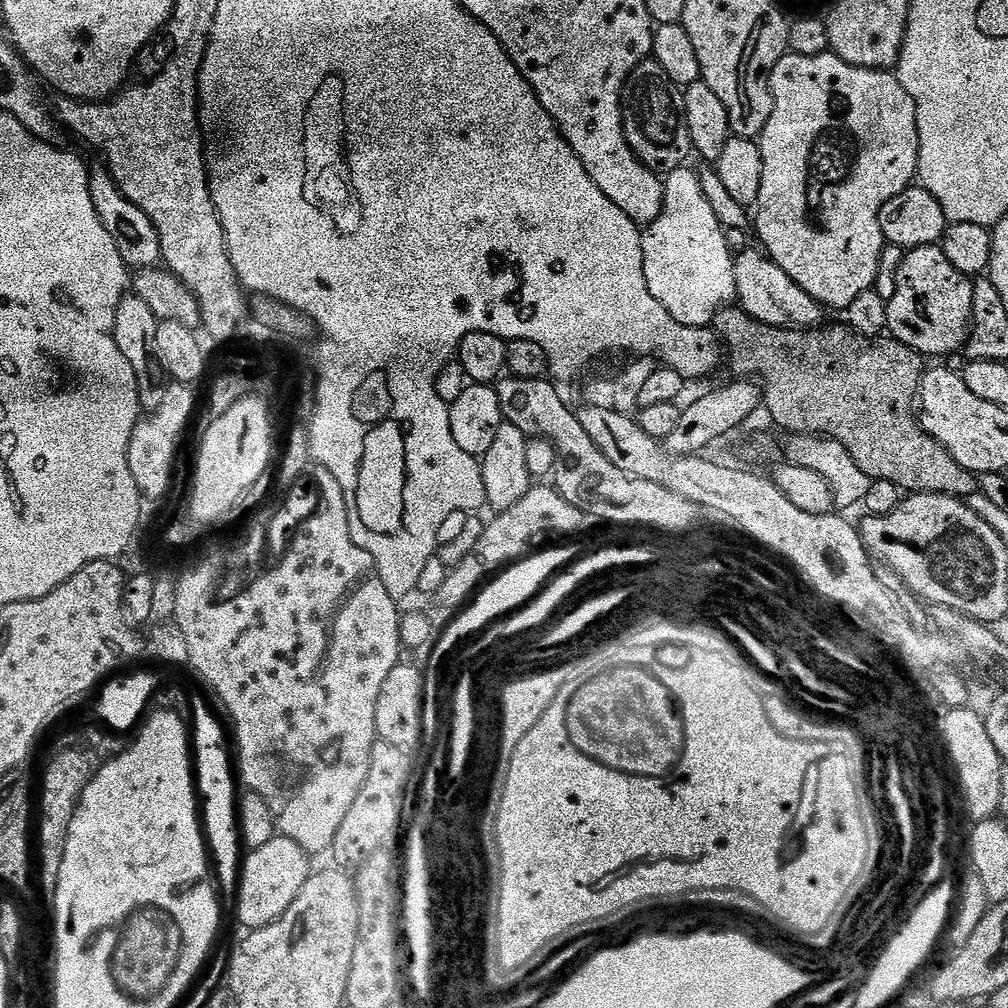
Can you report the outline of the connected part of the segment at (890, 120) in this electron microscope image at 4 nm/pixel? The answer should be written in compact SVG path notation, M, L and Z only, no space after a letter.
M829 50L817 56L798 56L785 54L772 68L766 80L770 93L770 107L764 128L760 131L758 145L761 158L761 178L758 198L754 205L754 228L760 235L763 251L794 283L810 298L814 298L825 309L843 310L858 298L858 294L869 291L875 285L878 274L878 262L886 243L880 229L880 207L894 194L902 194L917 179L916 174L916 127L915 113L908 95L900 86L899 80L891 71L879 68L859 68L838 58Z

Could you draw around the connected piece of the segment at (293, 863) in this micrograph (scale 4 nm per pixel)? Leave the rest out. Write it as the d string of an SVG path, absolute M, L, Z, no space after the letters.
M279 834L270 842L266 842L266 846L253 848L247 855L248 857L245 860L243 857L242 867L238 872L240 901L236 904L236 912L240 915L241 922L245 924L245 929L255 930L270 926L275 920L282 918L282 914L286 914L286 910L290 910L290 902L294 902L294 898L298 898L298 890L302 890L302 886L306 886L308 881L310 875L308 860L310 860L310 856L298 842Z

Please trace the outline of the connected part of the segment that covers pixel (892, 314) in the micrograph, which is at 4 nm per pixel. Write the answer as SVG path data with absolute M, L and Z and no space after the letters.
M927 244L921 248L905 251L904 260L898 266L894 296L888 300L887 335L913 348L921 357L944 356L963 345L972 319L972 285L969 277L963 276L946 258L943 247Z

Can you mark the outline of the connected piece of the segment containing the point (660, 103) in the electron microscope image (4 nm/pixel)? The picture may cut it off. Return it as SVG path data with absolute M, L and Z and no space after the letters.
M644 60L628 77L627 87L622 96L620 117L624 119L624 137L632 147L632 153L653 170L671 169L677 163L676 131L681 131L682 116L678 111L677 97L676 100L672 97L673 89L664 79L664 71L655 60Z

